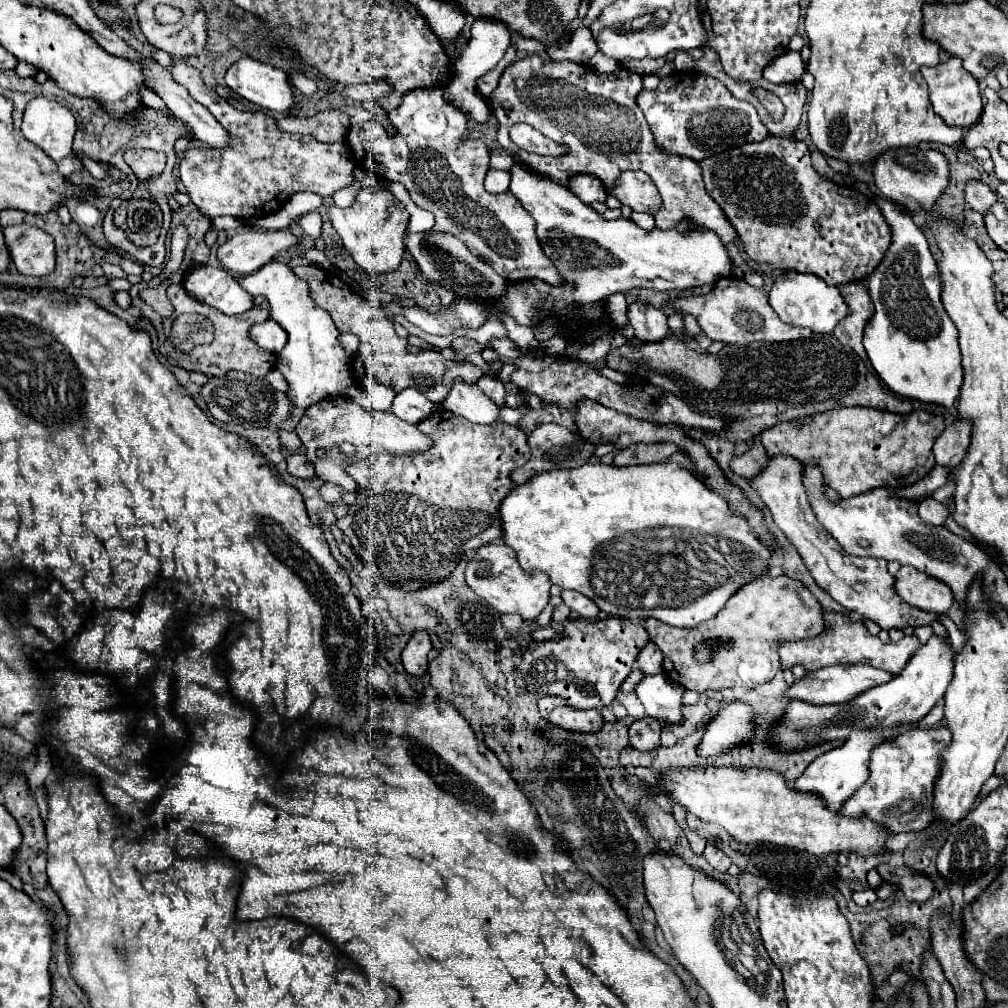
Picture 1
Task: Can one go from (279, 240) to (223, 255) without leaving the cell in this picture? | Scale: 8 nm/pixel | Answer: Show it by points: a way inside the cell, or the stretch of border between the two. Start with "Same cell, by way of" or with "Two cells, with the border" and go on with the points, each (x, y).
Same cell, by way of (227, 260)

